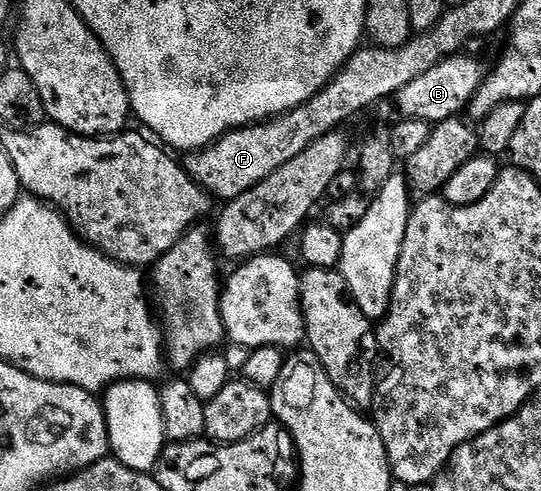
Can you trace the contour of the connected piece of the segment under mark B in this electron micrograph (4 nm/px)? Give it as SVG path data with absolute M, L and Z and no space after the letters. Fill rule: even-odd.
M461 53L452 55L446 61L434 65L422 77L410 81L406 89L402 89L394 96L394 104L405 119L417 119L429 125L435 125L447 119L457 118L467 108L468 103L478 93L486 74L486 67L483 67L479 58Z

